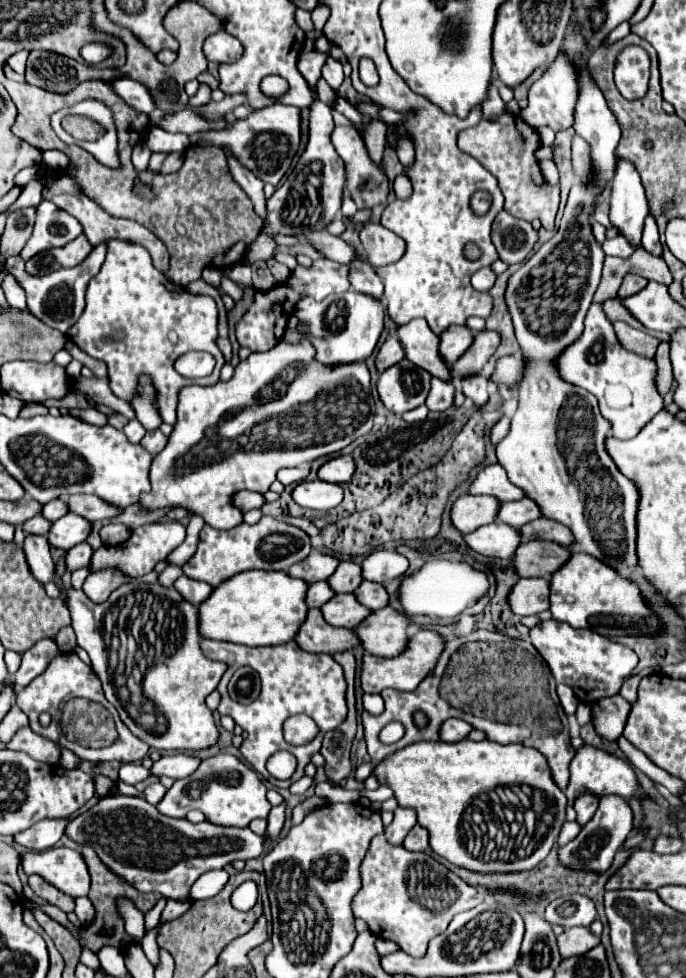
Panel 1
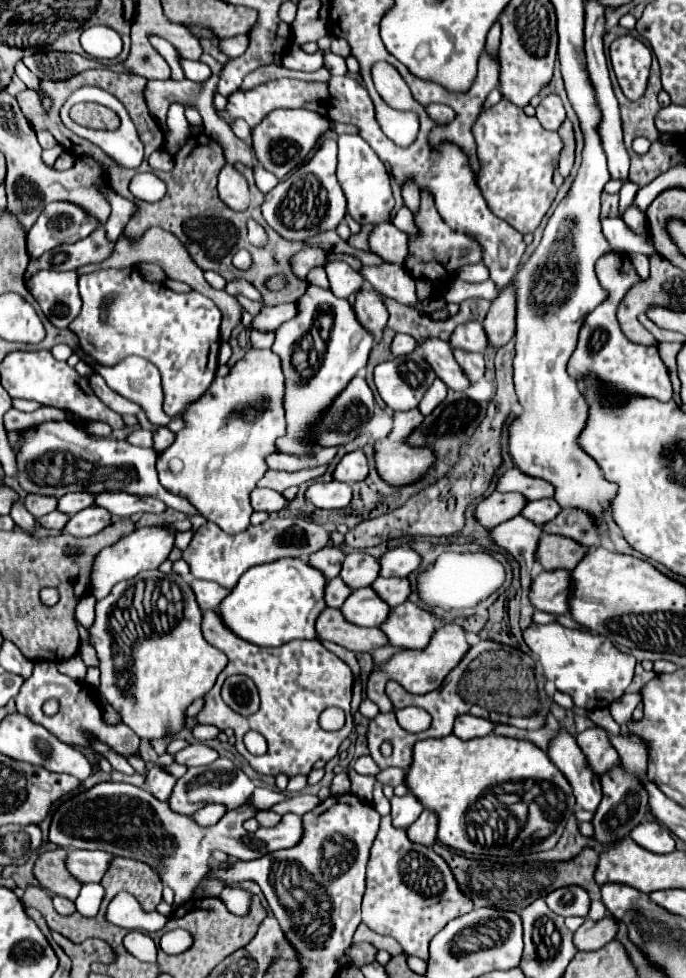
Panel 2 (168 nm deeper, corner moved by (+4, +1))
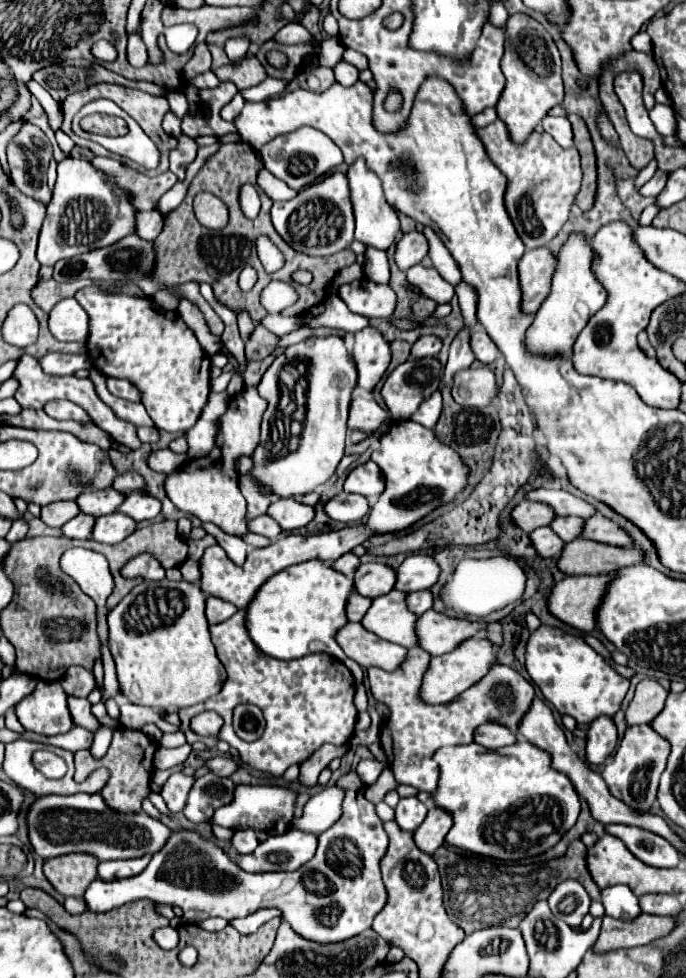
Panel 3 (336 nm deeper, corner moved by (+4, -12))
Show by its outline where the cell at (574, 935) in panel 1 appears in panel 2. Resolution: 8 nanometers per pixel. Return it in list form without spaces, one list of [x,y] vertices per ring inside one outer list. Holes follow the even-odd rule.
[[[605,915],[601,921],[585,919],[585,923],[575,931],[575,945],[579,951],[595,951],[615,939],[619,931],[619,921],[613,915]]]

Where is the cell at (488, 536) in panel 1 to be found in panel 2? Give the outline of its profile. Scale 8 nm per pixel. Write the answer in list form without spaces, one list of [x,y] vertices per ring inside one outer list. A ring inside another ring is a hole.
[[[515,517],[509,519],[505,523],[501,523],[499,527],[491,529],[491,537],[493,541],[507,549],[511,557],[515,557],[521,565],[521,583],[523,587],[531,585],[531,567],[535,563],[535,551],[537,551],[537,543],[539,537],[543,533],[543,527],[539,527],[537,523],[531,523],[525,517]]]

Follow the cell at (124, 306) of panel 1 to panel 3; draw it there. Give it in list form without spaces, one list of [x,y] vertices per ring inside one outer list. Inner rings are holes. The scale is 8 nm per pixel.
[[[97,286],[79,290],[75,294],[75,300],[89,314],[87,352],[89,352],[91,364],[105,376],[129,378],[131,382],[135,382],[135,386],[143,394],[141,402],[147,408],[151,420],[155,422],[155,426],[159,430],[177,432],[177,434],[183,434],[185,430],[189,430],[199,420],[201,410],[209,398],[209,390],[211,390],[209,378],[203,374],[205,380],[201,380],[201,370],[207,368],[209,356],[197,342],[193,330],[189,326],[185,326],[181,316],[177,312],[163,310],[151,298],[129,296],[125,292],[107,292]]]

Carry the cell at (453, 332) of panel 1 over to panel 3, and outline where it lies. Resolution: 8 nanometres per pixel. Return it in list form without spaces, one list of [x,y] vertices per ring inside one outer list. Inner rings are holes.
[[[481,326],[471,332],[471,350],[475,352],[475,358],[483,364],[491,364],[499,352],[493,340],[487,336],[487,332]]]

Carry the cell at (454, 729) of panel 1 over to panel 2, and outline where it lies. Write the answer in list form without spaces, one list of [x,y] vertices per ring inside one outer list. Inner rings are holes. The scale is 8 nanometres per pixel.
[[[461,715],[455,721],[455,735],[461,739],[475,739],[475,737],[485,737],[489,733],[493,733],[493,729],[497,727],[497,723],[489,721],[489,719],[481,719],[481,717],[473,717],[473,715]]]

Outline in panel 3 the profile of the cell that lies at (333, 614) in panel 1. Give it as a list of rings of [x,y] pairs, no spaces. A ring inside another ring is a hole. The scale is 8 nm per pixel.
[[[391,590],[389,594],[379,596],[371,602],[371,608],[365,612],[361,624],[387,642],[413,648],[417,646],[413,632],[415,620],[415,614],[411,614],[405,606],[405,592]]]

